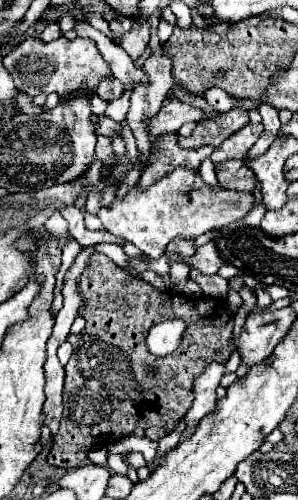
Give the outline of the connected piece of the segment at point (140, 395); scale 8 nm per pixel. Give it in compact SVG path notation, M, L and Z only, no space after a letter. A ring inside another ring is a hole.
M93 253L87 273L83 273L79 283L81 297L85 307L81 309L81 317L87 321L85 329L79 335L69 335L69 343L73 345L73 355L65 367L65 391L63 391L63 419L59 431L53 435L51 451L47 455L49 465L75 469L85 459L93 447L111 445L127 435L133 433L135 427L149 429L149 427L163 427L171 433L177 423L183 419L187 409L191 407L191 381L203 373L203 369L211 363L225 363L235 345L233 345L233 315L227 309L225 299L213 297L187 297L185 293L177 293L173 289L159 291L153 285L145 283L143 279L131 277L123 269L119 269L109 257L101 253ZM181 319L185 321L185 333L181 339L179 349L175 349L167 357L157 357L149 353L145 339L149 329L155 323Z

